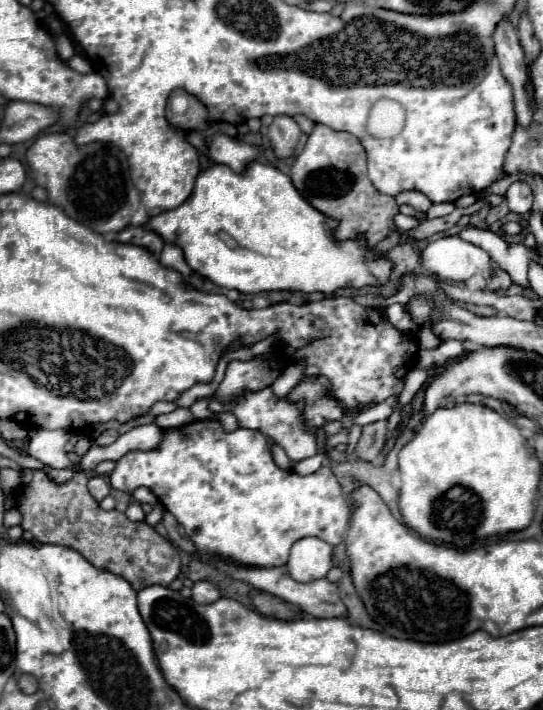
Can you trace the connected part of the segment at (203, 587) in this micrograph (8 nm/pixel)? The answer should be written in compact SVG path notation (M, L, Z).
M197 581L193 585L193 601L197 601L197 603L213 603L219 597L221 597L219 589L207 581Z

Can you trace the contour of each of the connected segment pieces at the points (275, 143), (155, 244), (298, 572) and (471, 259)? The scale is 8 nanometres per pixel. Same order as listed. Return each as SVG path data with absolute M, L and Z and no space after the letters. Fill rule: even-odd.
M279 115L269 125L267 137L269 137L269 143L271 143L275 157L287 159L287 157L295 155L295 147L297 147L297 141L301 137L301 129L289 115Z
M127 227L127 229L119 231L115 239L117 239L119 243L131 243L131 245L143 247L143 249L151 251L155 257L159 257L161 249L165 247L163 239L161 239L157 233L153 233L153 231L145 229L145 227Z
M303 537L293 543L287 569L295 581L323 579L333 567L333 547L319 537Z
M445 235L445 237L439 237L437 241L427 243L425 249L421 251L421 265L429 275L441 277L443 281L455 281L455 283L467 281L471 275L483 275L485 279L493 275L491 257L481 247L463 241L459 235Z

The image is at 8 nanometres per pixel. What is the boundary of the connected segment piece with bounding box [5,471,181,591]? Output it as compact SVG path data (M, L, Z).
M35 471L33 479L29 485L21 485L17 491L5 493L5 509L17 509L21 513L21 527L25 531L31 531L35 541L39 543L51 543L51 545L63 545L69 547L77 553L81 553L93 567L97 569L105 569L117 577L123 577L125 581L131 583L131 587L135 591L141 591L149 585L163 585L169 587L171 581L179 575L181 571L181 559L177 549L171 545L171 541L167 541L165 537L161 537L153 527L149 527L145 521L133 523L125 517L125 513L121 511L103 511L99 507L99 503L89 495L87 491L87 473L83 471L75 471L75 477L63 485L53 483L43 471Z

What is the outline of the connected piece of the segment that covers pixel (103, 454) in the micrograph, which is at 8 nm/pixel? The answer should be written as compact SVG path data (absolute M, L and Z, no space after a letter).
M139 425L139 427L119 435L119 439L107 447L91 445L91 449L89 449L89 471L105 459L117 461L129 451L153 449L161 441L161 435L163 435L163 431L157 425Z

